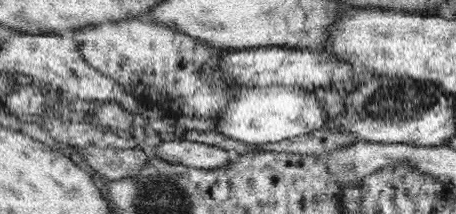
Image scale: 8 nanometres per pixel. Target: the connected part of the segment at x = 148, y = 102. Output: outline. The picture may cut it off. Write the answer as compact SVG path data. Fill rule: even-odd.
M140 18L137 19L131 19L131 20L126 20L126 21L121 21L120 23L105 23L105 24L100 24L100 25L91 25L82 29L78 29L78 30L74 30L74 34L73 34L73 39L77 42L79 51L82 53L82 56L85 58L85 61L93 68L96 69L98 72L100 72L100 74L109 76L110 78L113 78L114 81L116 81L118 84L122 85L122 87L124 87L124 90L126 92L129 93L135 93L135 95L143 102L143 104L145 106L147 106L148 108L151 107L157 107L161 109L161 111L163 112L165 117L171 117L172 119L178 117L178 116L190 116L190 118L200 118L200 116L202 116L202 118L212 118L212 120L214 118L220 118L220 114L224 113L224 110L226 110L228 108L228 104L230 104L230 102L232 102L232 100L234 100L234 97L236 97L236 94L238 94L238 89L240 87L246 87L246 86L237 86L237 84L235 84L235 79L234 78L230 78L228 77L228 74L224 74L223 72L223 67L224 67L224 58L226 58L228 56L228 54L231 53L232 48L229 47L217 47L212 45L212 43L210 41L204 41L204 39L197 39L192 37L191 34L186 34L183 31L179 31L176 30L174 27L172 26L167 26L167 24L164 23L160 23L160 22L150 22L148 20L144 20L142 21Z

